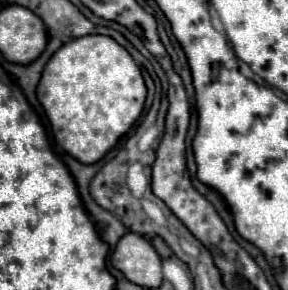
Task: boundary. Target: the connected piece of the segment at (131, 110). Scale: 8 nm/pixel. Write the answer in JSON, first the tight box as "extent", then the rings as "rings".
{"extent":[37,34,147,164],"rings":[[[89,34],[65,42],[47,62],[37,86],[55,142],[83,164],[99,162],[141,116],[147,86],[131,54],[109,36]]]}

